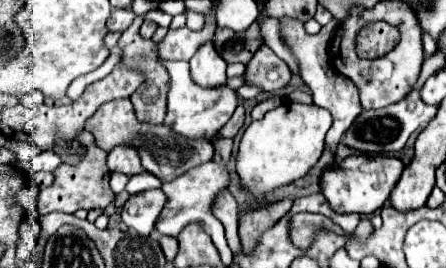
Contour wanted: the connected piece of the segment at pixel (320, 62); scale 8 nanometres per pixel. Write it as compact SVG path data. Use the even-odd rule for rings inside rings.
M281 17L281 27L283 27L283 35L285 35L285 41L289 43L289 47L293 47L293 55L297 57L299 61L299 67L301 67L301 79L305 81L305 85L311 89L311 95L313 95L313 103L317 107L325 107L331 111L333 115L333 125L325 137L325 145L327 149L335 149L341 135L345 133L345 129L353 123L353 119L361 113L361 105L359 105L359 93L357 93L357 87L345 79L343 75L335 73L333 71L333 65L331 65L331 59L329 59L329 41L333 37L333 31L337 27L337 21L333 19L329 25L325 25L321 29L319 35L309 35L305 33L303 29L303 23L297 21L297 19L289 19L289 17Z

